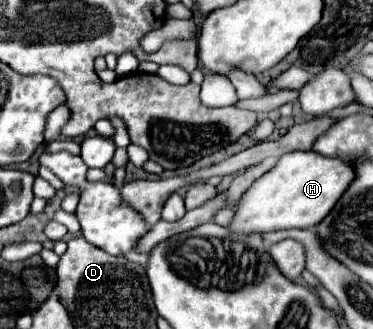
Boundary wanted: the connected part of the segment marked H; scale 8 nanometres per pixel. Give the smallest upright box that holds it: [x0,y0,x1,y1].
[231,150,355,234]

